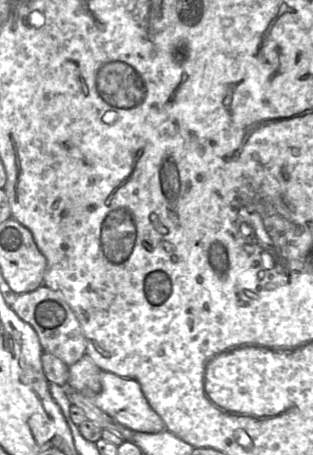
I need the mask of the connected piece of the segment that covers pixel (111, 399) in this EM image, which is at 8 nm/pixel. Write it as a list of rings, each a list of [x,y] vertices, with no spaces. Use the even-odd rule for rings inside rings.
[[[101,371],[102,390],[93,396],[84,395],[102,411],[114,418],[121,425],[133,432],[159,433],[165,431],[166,425],[161,417],[150,407],[139,383],[134,379],[117,376]]]

